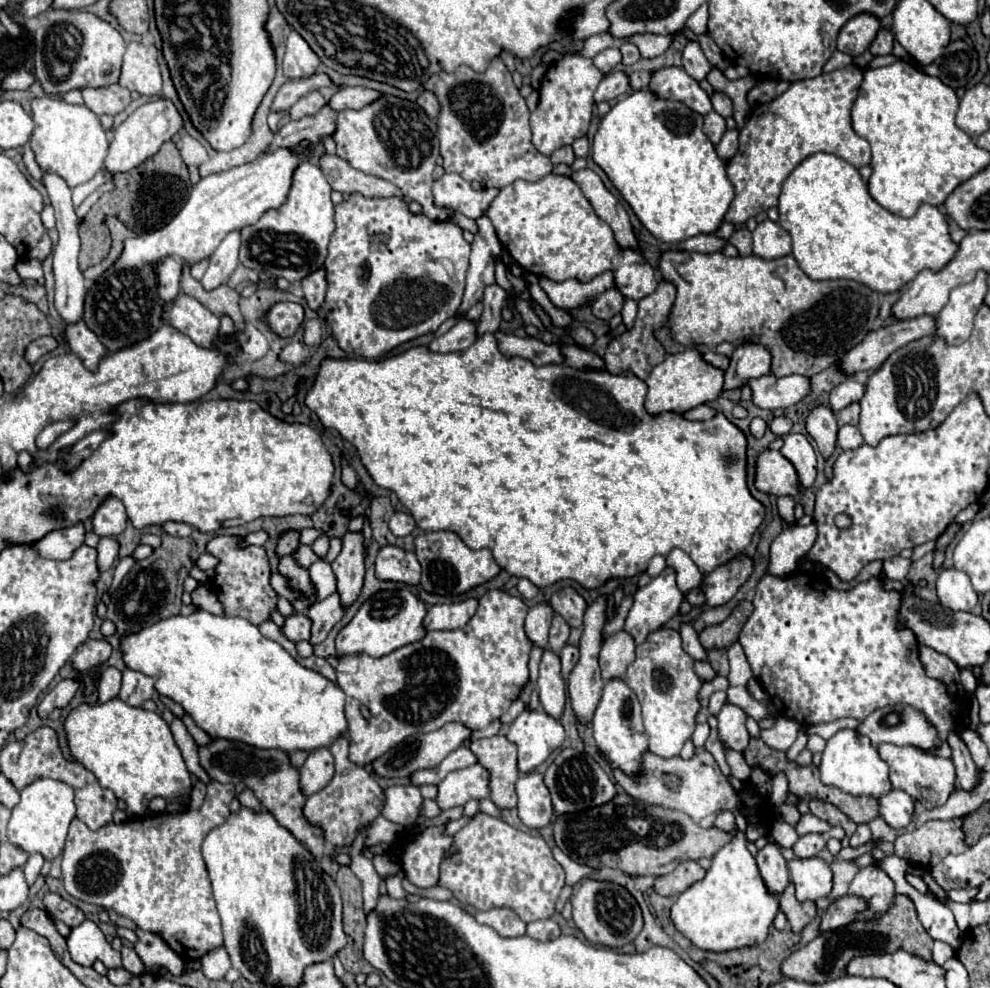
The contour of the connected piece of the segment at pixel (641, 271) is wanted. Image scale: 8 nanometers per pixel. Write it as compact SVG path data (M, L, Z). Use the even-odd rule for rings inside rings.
M551 173L535 183L517 179L501 189L487 213L501 245L521 269L533 275L549 277L553 281L591 281L603 271L613 271L615 287L623 297L635 301L651 295L658 286L655 271L645 257L617 245L611 227L595 215L577 183L569 177Z

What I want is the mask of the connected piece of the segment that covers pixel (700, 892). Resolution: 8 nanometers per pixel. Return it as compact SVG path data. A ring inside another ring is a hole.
M741 831L713 855L711 867L703 881L697 881L683 891L673 907L671 921L675 929L685 935L695 947L703 951L733 951L741 947L755 947L767 939L767 931L779 911L779 899L767 893L753 855L747 851L745 835Z

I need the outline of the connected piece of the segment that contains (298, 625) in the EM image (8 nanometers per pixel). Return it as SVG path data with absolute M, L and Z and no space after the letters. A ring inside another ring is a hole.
M297 613L297 615L291 615L287 617L285 625L283 625L283 633L293 641L301 641L301 639L309 639L311 637L311 619L303 613Z

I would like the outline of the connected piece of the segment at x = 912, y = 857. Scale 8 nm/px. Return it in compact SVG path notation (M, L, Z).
M927 821L895 841L895 855L921 869L931 869L947 855L963 851L967 851L965 833L955 821Z

